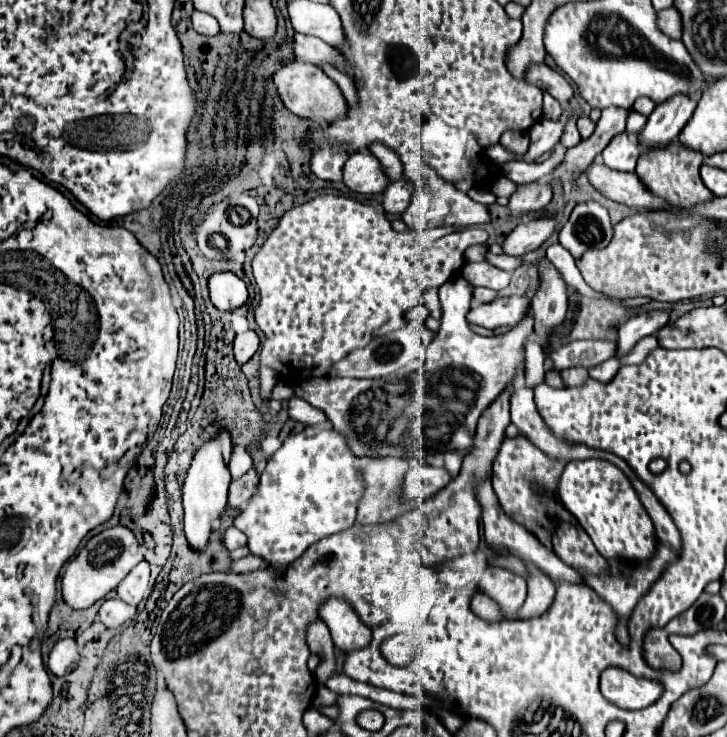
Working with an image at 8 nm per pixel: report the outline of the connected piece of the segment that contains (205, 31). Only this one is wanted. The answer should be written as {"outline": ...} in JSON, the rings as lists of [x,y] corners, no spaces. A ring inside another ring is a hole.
{"outline":[[[194,11],[192,13],[192,25],[194,29],[200,33],[200,35],[208,35],[208,37],[214,37],[218,35],[218,21],[208,15],[208,13],[202,13],[202,11]]]}

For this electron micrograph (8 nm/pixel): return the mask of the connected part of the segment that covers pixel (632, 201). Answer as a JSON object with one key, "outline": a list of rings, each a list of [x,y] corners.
{"outline":[[[594,161],[584,173],[594,189],[612,201],[634,209],[666,209],[662,199],[652,197],[644,189],[636,173],[620,173],[616,169],[608,169],[602,161]]]}

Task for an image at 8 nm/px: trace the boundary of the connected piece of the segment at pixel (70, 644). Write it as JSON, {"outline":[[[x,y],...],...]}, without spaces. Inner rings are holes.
{"outline":[[[60,639],[50,651],[48,667],[54,675],[62,677],[68,675],[78,665],[78,661],[80,661],[80,653],[78,653],[76,639]]]}

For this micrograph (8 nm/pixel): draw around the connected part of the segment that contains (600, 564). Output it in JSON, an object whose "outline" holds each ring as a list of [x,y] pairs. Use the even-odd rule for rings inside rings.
{"outline":[[[522,435],[516,439],[504,439],[492,465],[492,487],[504,513],[512,521],[522,525],[528,533],[532,533],[546,549],[556,553],[556,557],[560,557],[566,565],[580,569],[588,575],[606,575],[610,571],[610,565],[596,551],[594,543],[578,525],[576,517],[572,517],[572,513],[564,509],[564,503],[558,495],[564,467],[566,461],[556,461],[554,457],[548,457]]]}

